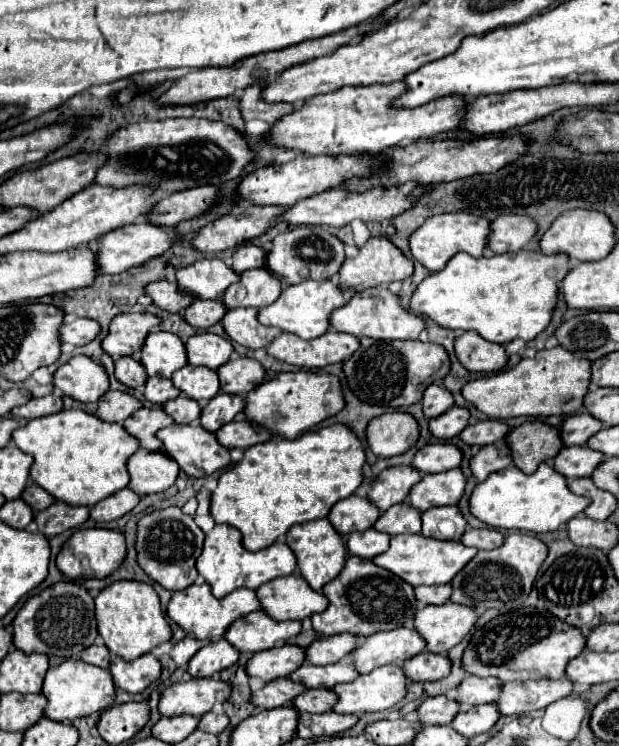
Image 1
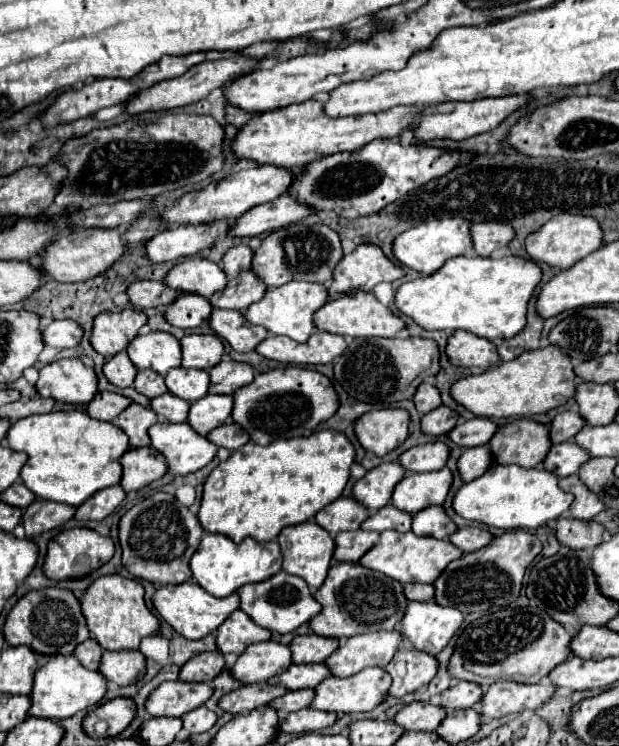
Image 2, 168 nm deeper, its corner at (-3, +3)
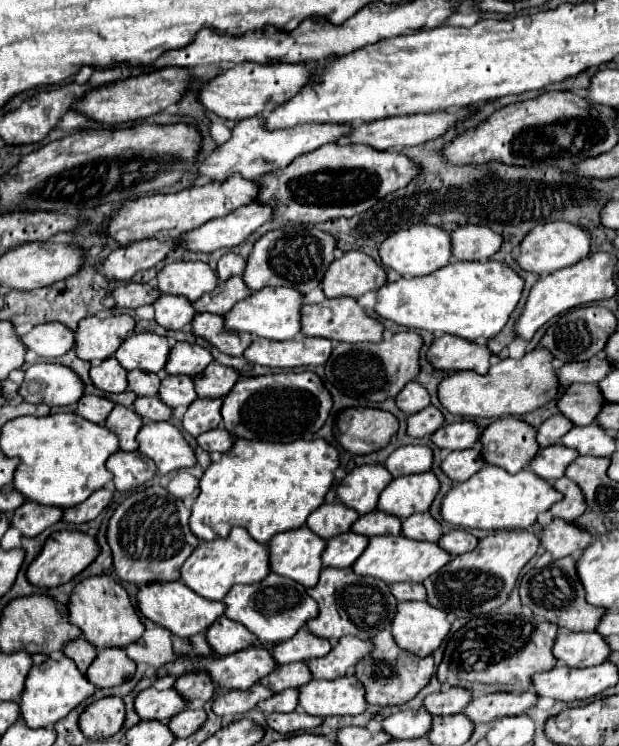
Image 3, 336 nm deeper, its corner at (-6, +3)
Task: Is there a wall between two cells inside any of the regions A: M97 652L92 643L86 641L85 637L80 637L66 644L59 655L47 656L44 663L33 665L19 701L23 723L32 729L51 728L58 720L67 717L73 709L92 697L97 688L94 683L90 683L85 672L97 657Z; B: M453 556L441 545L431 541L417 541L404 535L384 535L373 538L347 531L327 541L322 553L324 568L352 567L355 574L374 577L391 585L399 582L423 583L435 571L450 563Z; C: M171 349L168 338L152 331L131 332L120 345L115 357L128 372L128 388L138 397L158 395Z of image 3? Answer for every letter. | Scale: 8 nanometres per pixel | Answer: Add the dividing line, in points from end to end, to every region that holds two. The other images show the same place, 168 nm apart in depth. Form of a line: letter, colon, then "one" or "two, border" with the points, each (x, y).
A: two, border (61, 653), (67, 656), (84, 673)
B: two, border (370, 537), (364, 550), (353, 562), (352, 566)
C: two, border (128, 372), (133, 368), (140, 368), (161, 375)

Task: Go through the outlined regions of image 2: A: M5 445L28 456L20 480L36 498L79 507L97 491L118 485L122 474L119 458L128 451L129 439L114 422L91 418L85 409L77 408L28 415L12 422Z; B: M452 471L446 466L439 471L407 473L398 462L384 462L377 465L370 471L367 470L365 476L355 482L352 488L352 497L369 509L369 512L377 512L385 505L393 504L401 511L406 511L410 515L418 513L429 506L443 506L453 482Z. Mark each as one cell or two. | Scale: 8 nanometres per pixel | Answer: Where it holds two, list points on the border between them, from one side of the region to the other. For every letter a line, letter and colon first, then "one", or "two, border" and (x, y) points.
A: one
B: two, border (406, 472), (393, 488), (390, 494), (390, 503)

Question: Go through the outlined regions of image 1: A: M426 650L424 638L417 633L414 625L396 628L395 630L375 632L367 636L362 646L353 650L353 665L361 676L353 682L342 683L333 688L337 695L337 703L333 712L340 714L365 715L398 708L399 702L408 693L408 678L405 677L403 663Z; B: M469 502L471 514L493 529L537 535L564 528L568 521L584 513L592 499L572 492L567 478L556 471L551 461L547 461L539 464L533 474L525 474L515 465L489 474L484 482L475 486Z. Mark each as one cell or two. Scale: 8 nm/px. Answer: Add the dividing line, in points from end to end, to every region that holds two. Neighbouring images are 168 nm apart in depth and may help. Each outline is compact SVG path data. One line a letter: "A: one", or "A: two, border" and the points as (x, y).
A: two, border (402, 665), (399, 663), (387, 663), (361, 675)
B: one

